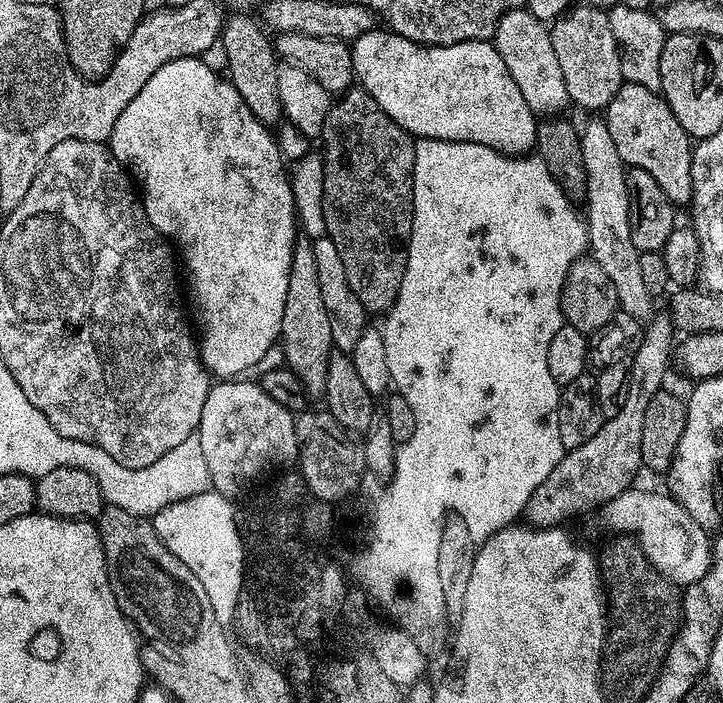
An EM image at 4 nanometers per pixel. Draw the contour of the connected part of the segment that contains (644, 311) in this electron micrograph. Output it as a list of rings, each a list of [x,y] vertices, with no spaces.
[[[596,118],[585,128],[579,129],[582,146],[582,162],[588,179],[588,195],[586,219],[588,222],[588,252],[591,259],[602,266],[606,278],[614,282],[614,290],[618,294],[619,311],[630,314],[630,318],[647,322],[654,315],[654,297],[646,290],[642,273],[638,267],[640,252],[630,238],[630,210],[626,194],[626,166],[622,158],[618,158],[618,150],[610,138],[608,124],[603,118]]]

